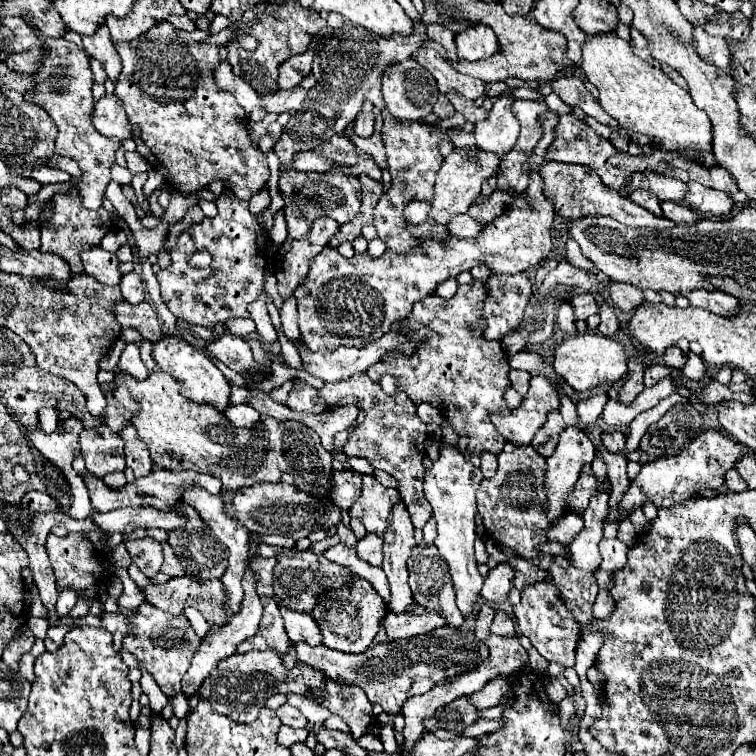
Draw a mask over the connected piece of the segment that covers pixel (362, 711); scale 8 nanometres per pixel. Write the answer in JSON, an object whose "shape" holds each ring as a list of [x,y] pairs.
{"shape":[[[328,680],[320,704],[332,714],[338,714],[348,724],[352,738],[364,736],[368,728],[378,724],[378,720],[372,716],[372,704],[368,702],[364,690],[360,690],[358,686],[342,686]]]}

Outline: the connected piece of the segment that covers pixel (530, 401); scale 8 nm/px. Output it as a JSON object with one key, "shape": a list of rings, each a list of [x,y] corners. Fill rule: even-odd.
{"shape":[[[544,376],[530,378],[530,390],[522,398],[522,404],[512,410],[510,416],[492,416],[492,424],[500,430],[506,442],[514,446],[530,444],[534,434],[544,424],[550,410],[560,406],[556,388]]]}

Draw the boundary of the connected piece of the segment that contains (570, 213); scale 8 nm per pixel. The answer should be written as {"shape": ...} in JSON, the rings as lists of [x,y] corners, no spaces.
{"shape":[[[544,162],[540,166],[540,178],[544,178],[544,196],[552,202],[554,212],[562,216],[564,220],[576,220],[582,216],[610,216],[624,226],[632,228],[674,228],[676,224],[668,218],[656,218],[642,206],[636,206],[630,198],[622,198],[616,190],[610,190],[604,186],[600,176],[588,168],[588,166],[578,166],[578,164],[562,164],[562,162]]]}

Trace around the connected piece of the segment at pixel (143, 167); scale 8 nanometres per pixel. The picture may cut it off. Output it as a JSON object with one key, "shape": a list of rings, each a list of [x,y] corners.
{"shape":[[[126,152],[126,168],[128,168],[132,174],[138,174],[138,172],[146,172],[146,170],[150,170],[148,162],[146,162],[138,152]]]}

